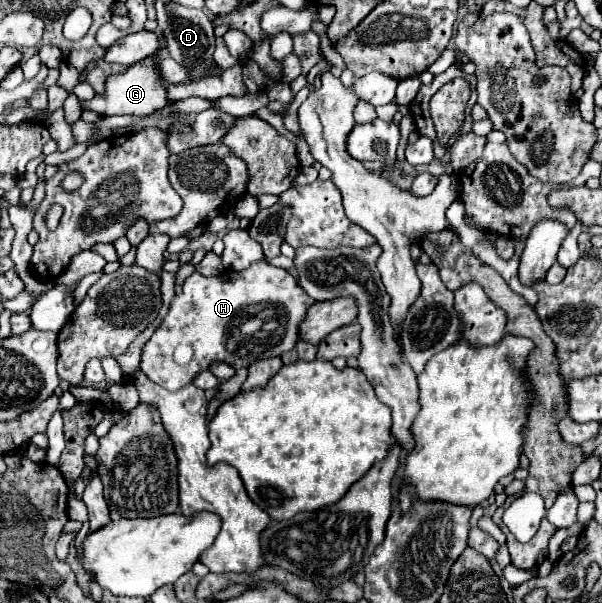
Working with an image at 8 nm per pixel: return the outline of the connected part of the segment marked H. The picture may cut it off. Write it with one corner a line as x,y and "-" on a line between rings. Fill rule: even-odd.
267,261
251,263
245,271
223,271
217,277
203,277
193,273
183,281
183,293
177,295
169,307
169,313
153,333
153,337
141,349
139,371
143,371
153,383
177,391
191,383
191,377
209,369
211,363
223,361
235,369
247,367
259,359
277,357
285,351
291,351
299,341
297,327
305,319
305,311
315,301
301,291
297,279
281,267
273,267

